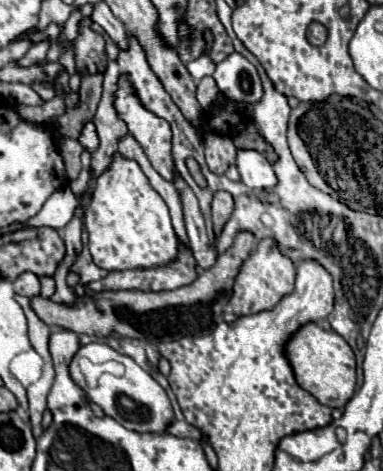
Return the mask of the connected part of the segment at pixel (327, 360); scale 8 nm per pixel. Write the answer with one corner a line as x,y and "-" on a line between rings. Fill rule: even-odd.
308,322
288,338
284,354
292,364
296,382
306,392
310,392
320,404
330,408
344,408
346,402
352,398
356,386
356,360
352,348
340,334
332,330
328,332
316,322

